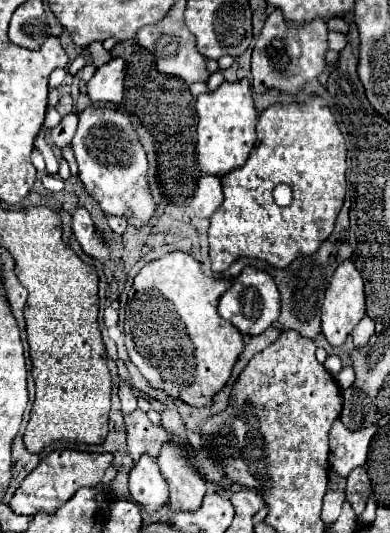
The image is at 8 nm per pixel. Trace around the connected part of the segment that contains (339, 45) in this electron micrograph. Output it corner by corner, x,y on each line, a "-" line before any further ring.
329,31
328,32
328,48
330,50
340,52
346,45
346,38
343,34

